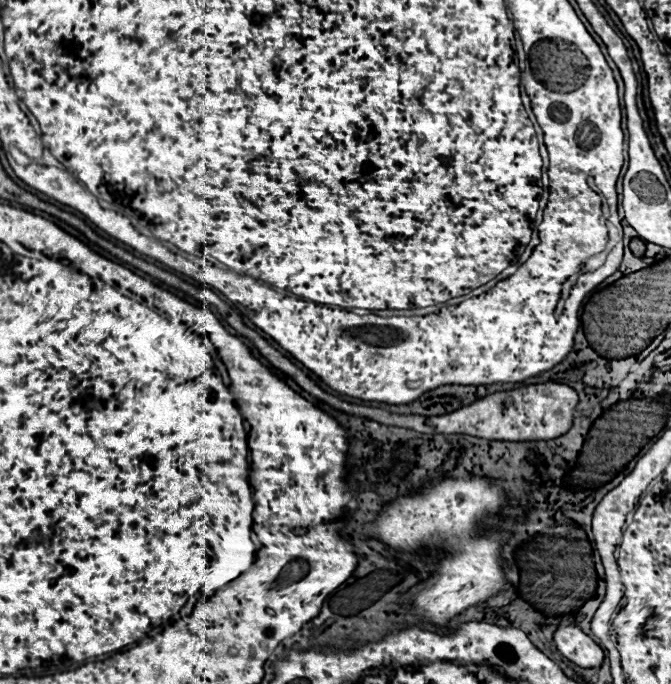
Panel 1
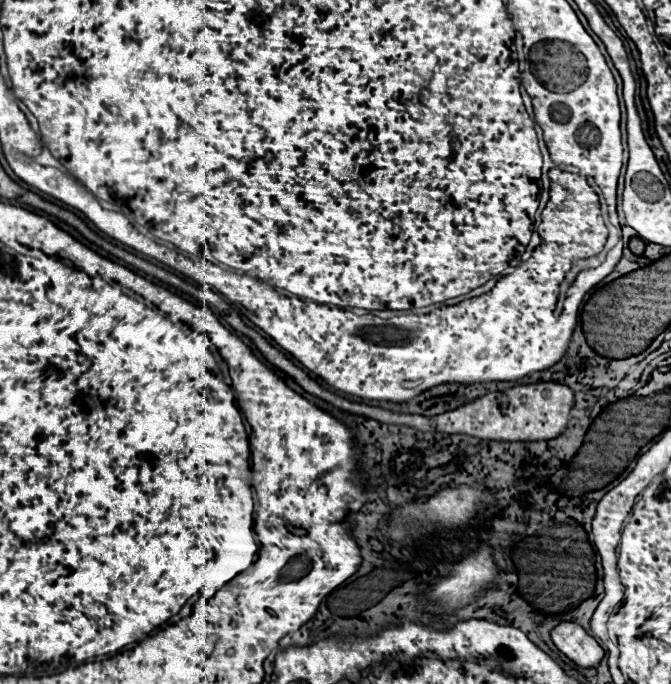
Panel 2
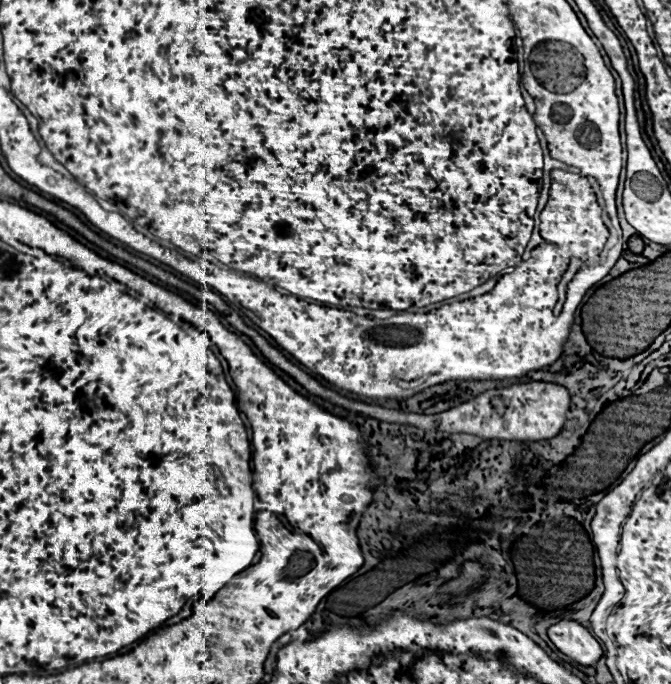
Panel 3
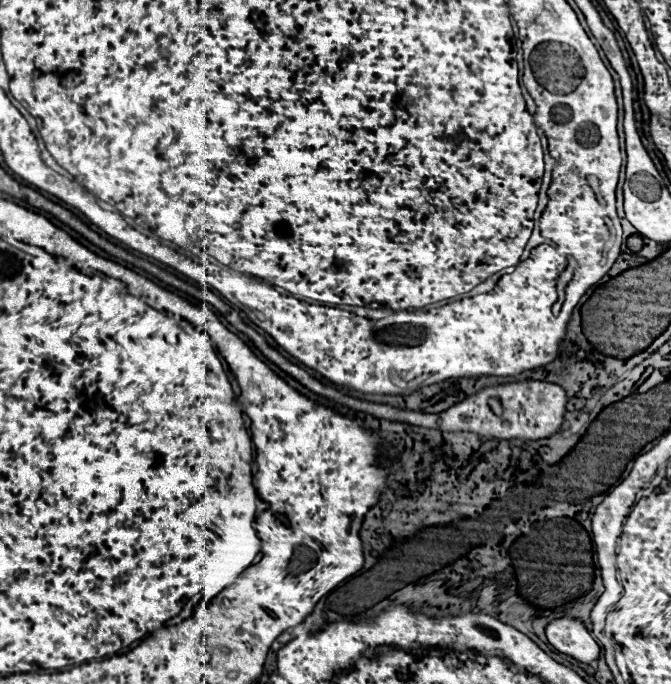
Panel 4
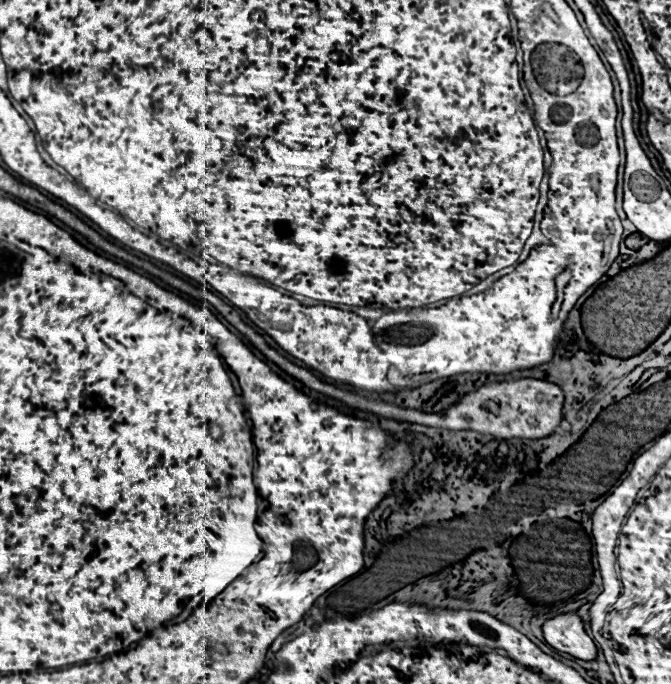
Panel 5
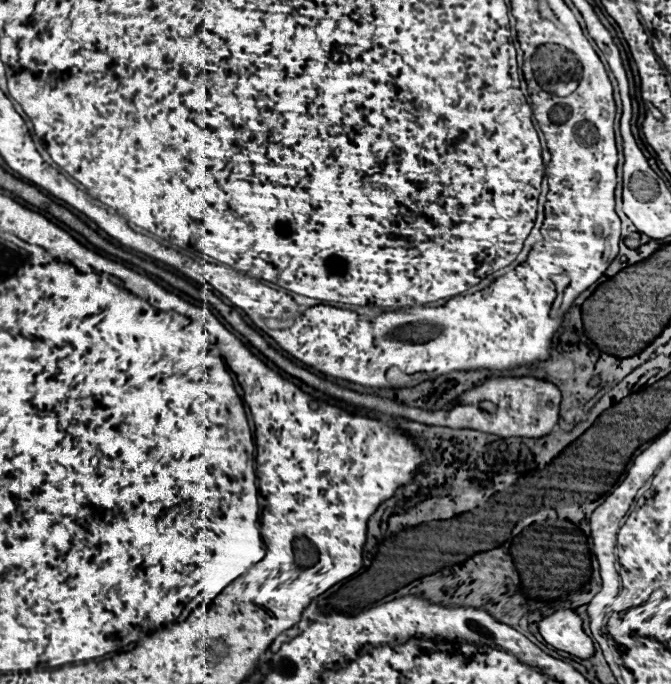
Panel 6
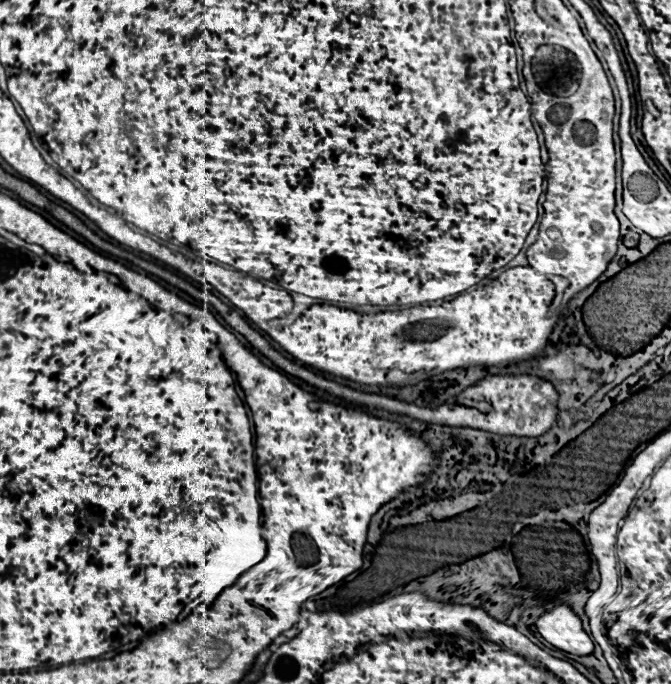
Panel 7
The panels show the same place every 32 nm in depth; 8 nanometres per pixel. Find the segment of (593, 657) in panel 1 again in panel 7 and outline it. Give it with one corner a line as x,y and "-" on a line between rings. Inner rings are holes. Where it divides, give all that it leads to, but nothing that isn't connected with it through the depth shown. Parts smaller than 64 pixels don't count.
558,604
552,610
544,612
536,618
538,632
556,648
576,654
588,656
594,652
594,642
582,628
580,618
566,604

